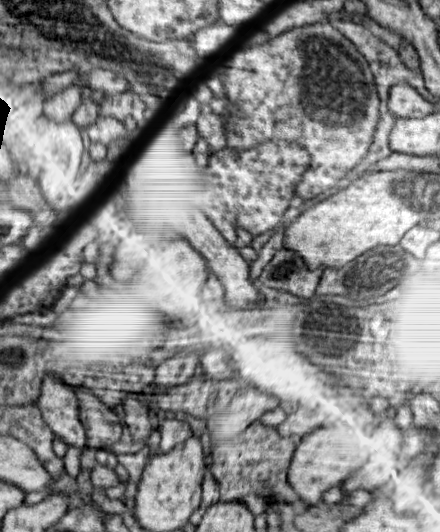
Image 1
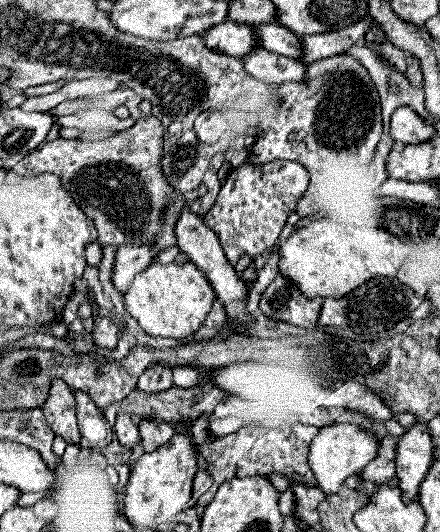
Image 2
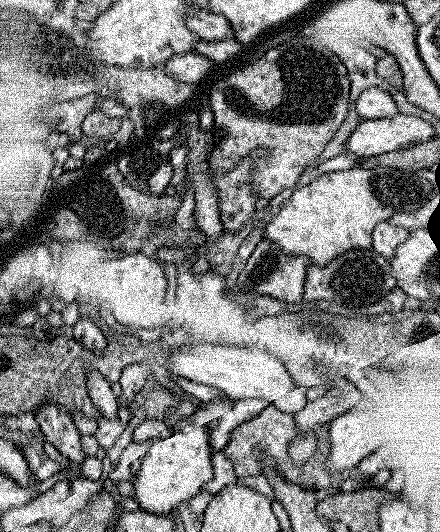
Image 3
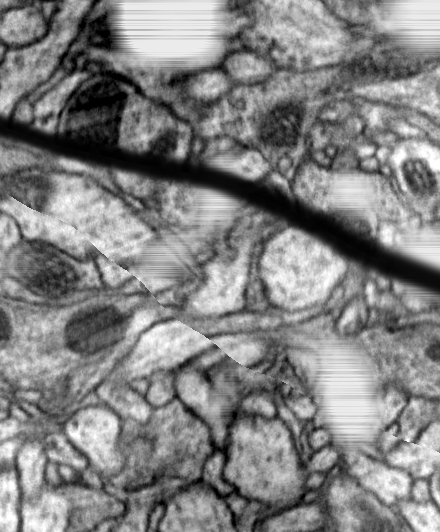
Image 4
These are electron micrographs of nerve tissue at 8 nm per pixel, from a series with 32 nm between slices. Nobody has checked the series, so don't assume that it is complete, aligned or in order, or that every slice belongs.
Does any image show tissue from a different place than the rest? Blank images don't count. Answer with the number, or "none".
none

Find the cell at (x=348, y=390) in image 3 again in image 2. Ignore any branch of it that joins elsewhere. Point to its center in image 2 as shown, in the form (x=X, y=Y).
(x=315, y=417)

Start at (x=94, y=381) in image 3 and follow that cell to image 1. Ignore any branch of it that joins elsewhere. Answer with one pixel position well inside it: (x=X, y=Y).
(x=136, y=416)

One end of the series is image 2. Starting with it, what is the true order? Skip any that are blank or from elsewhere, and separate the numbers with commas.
2, 1, 4, 3

